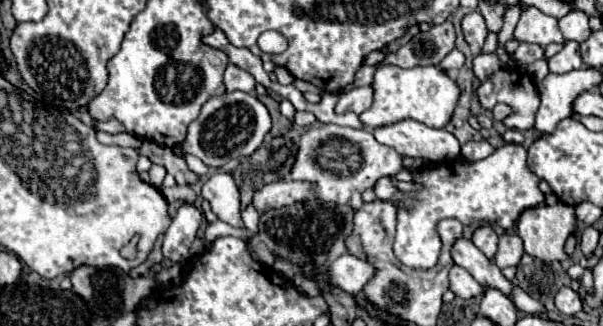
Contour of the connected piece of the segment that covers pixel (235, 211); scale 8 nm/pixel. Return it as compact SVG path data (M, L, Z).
M217 173L209 177L201 191L203 199L207 199L215 211L215 215L235 227L243 227L239 213L239 191L229 173Z

